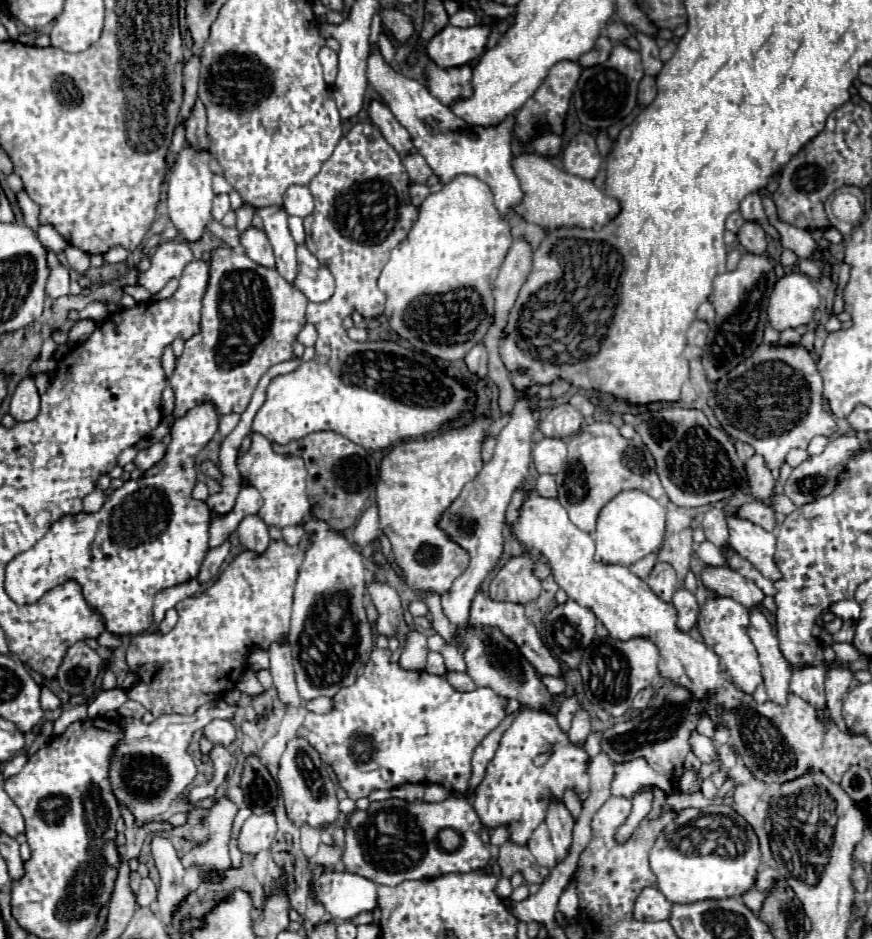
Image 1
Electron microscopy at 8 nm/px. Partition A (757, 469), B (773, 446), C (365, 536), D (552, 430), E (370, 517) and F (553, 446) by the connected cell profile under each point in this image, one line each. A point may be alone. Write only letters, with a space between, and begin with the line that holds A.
A
B
C E
D
F

